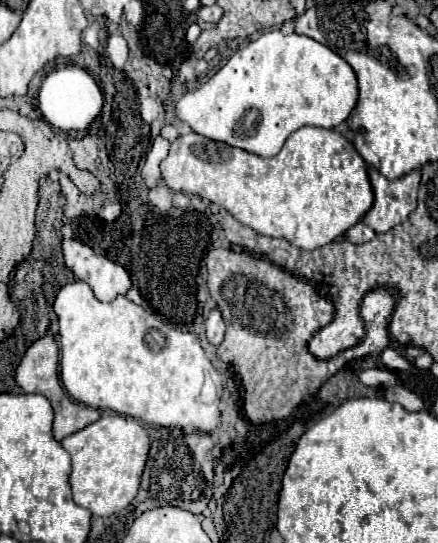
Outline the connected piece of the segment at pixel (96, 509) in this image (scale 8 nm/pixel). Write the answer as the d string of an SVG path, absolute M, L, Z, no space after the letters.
M104 413L82 431L68 435L62 447L72 457L70 485L78 505L90 509L94 517L108 517L132 503L150 451L150 435L140 421L118 413Z

